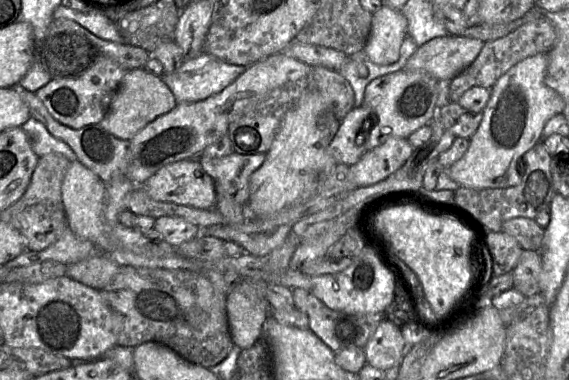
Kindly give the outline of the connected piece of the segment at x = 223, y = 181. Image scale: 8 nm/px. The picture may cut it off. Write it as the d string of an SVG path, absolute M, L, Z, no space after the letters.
M233 152L225 157L200 157L199 161L204 171L213 179L216 190L216 204L214 208L223 216L225 224L238 224L252 218L249 207L250 187L249 179L265 161L266 153L240 154Z

